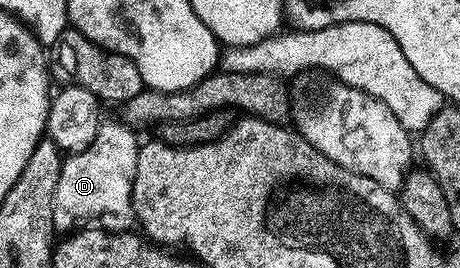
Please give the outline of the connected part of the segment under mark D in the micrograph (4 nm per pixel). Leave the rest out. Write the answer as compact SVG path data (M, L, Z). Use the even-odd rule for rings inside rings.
M103 120L91 145L82 152L69 154L61 162L51 209L55 232L71 232L79 221L99 221L98 225L108 233L124 233L133 228L132 188L128 179L134 181L136 172L137 132L114 121Z

